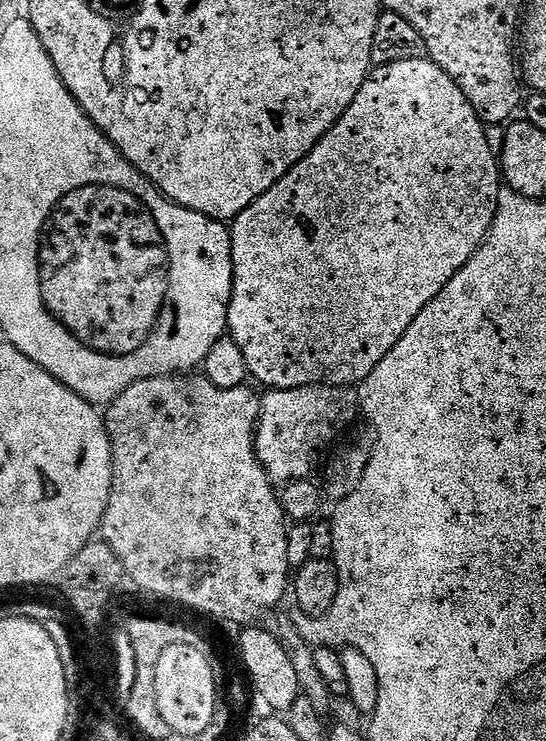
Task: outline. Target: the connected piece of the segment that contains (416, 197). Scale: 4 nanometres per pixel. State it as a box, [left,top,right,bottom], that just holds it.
[228,58,502,389]

